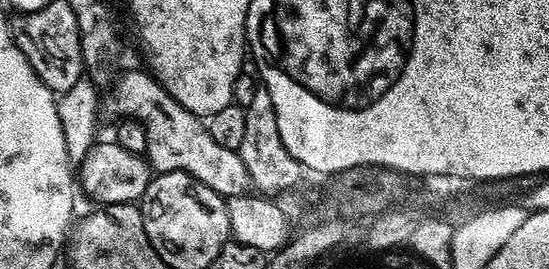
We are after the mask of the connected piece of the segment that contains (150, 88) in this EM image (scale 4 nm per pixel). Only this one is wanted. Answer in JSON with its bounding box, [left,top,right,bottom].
[111,69,253,200]

